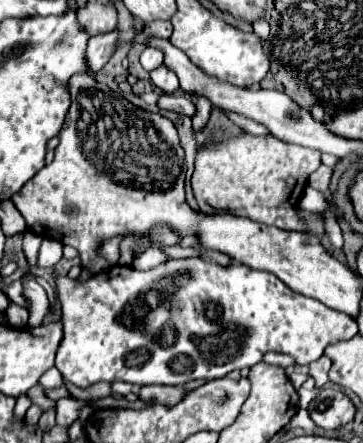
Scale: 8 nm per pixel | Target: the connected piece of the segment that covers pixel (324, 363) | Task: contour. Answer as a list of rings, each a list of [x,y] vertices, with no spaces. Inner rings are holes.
[[[322,356],[316,362],[310,362],[308,368],[310,368],[310,376],[315,380],[315,390],[318,392],[320,386],[326,384],[326,374],[328,374],[326,370],[330,368],[330,360],[326,356]]]

